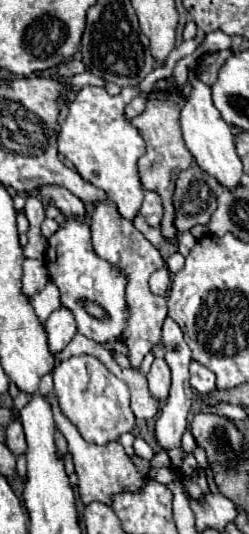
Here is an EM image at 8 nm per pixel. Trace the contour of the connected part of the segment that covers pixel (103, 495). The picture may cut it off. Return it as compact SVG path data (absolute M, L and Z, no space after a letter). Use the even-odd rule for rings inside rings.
M55 394L47 396L47 402L51 404L55 426L65 436L69 452L73 456L75 472L79 476L77 486L79 486L79 494L81 494L83 504L89 504L89 502L105 502L105 504L109 504L111 494L121 492L121 490L141 490L145 486L145 476L135 468L135 464L129 460L129 456L125 454L125 450L123 450L123 446L119 442L111 442L107 446L97 446L97 444L85 442L81 438L79 430L71 424L71 420L67 420L67 416L63 416L63 412L59 408L59 402L57 402L57 396Z

